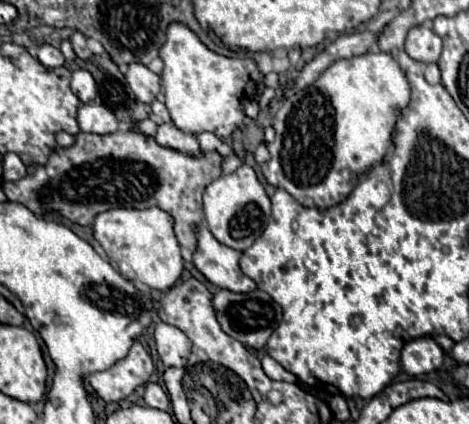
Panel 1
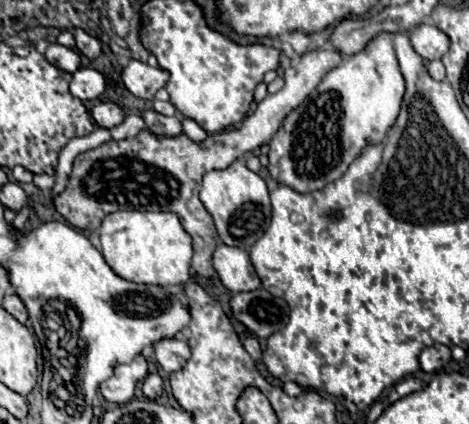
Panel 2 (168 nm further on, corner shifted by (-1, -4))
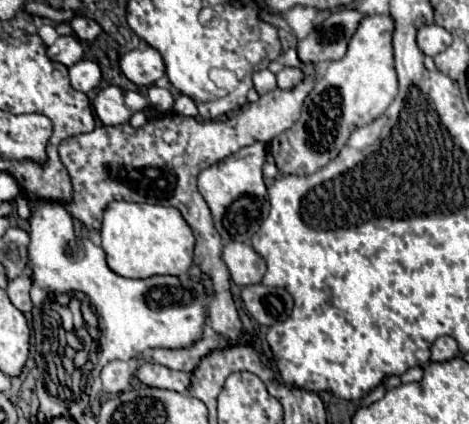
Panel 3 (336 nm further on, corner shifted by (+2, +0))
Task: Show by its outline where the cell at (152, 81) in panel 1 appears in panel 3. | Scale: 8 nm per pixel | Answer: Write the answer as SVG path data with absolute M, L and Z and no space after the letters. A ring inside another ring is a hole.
M149 47L145 51L129 51L121 57L121 71L123 75L133 81L137 87L151 87L157 79L165 75L165 65L161 55Z

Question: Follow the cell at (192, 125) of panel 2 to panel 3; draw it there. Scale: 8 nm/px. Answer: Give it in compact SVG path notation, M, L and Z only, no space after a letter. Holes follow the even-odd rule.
M179 95L175 99L175 105L173 105L173 111L179 113L179 115L187 115L187 117L197 117L197 107L193 103L193 99L185 97L185 95Z

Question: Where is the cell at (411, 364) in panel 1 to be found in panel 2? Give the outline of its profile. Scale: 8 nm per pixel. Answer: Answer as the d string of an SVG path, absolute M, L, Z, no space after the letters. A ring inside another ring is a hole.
M432 345L432 347L426 347L420 353L420 367L426 373L434 373L436 369L442 369L450 359L452 359L452 355L450 355L448 347L444 347L444 345Z

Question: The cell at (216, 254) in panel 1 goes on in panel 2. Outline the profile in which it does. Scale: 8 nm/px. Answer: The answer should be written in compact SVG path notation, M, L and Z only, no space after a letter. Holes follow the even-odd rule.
M220 243L214 251L214 269L222 285L232 293L254 291L260 287L260 277L256 275L246 249Z

